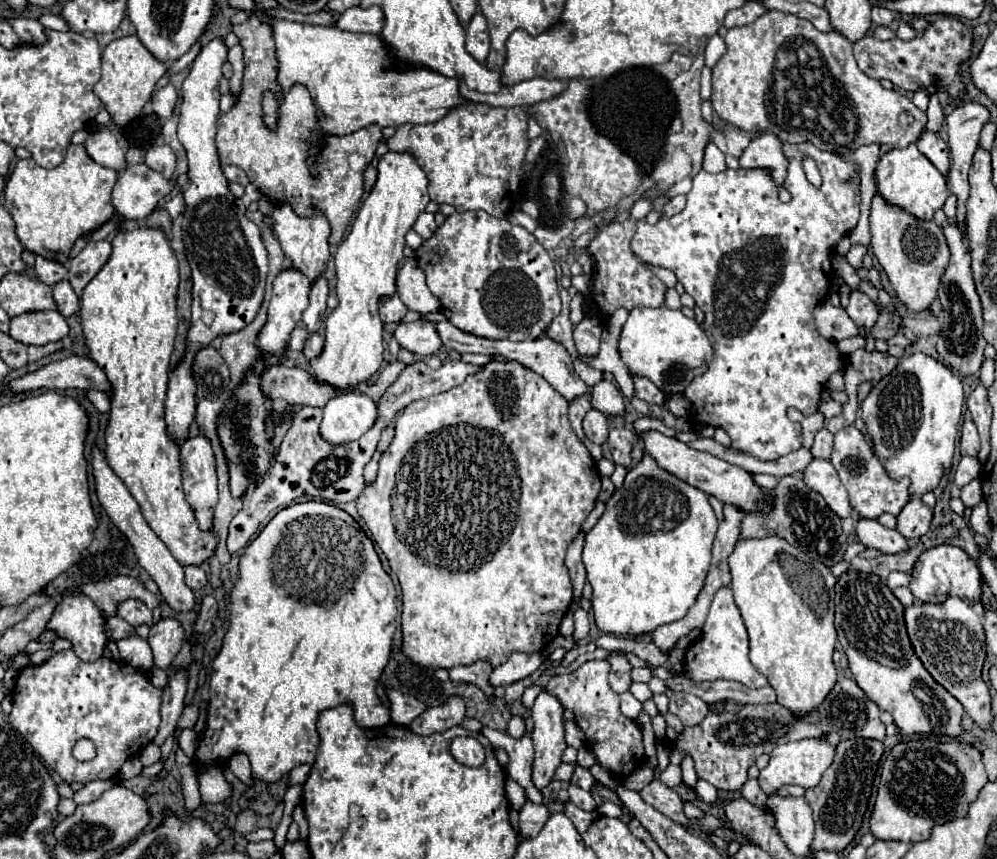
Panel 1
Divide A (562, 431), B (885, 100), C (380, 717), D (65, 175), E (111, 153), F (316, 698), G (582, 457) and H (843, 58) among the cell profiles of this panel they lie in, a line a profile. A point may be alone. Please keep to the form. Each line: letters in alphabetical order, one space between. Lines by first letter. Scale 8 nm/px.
A G
B H
C F
D
E

